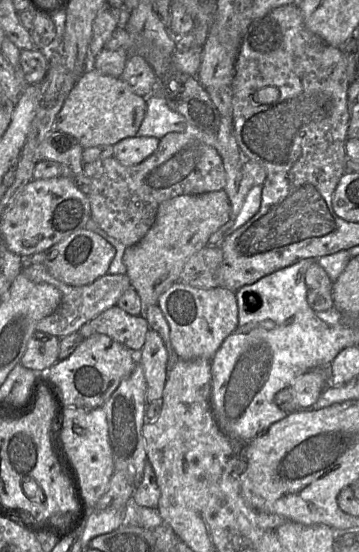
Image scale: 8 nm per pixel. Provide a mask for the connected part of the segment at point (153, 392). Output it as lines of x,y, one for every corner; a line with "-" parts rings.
149,328
144,346
137,354
137,363
143,367
147,384
147,404
162,399
167,374
168,351
160,334

